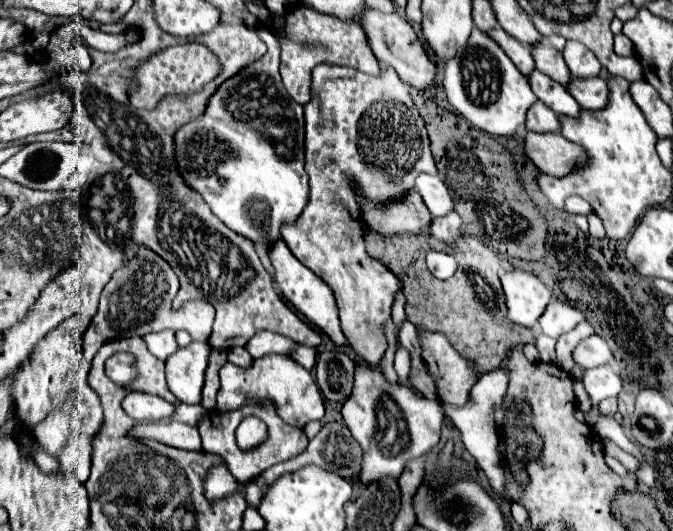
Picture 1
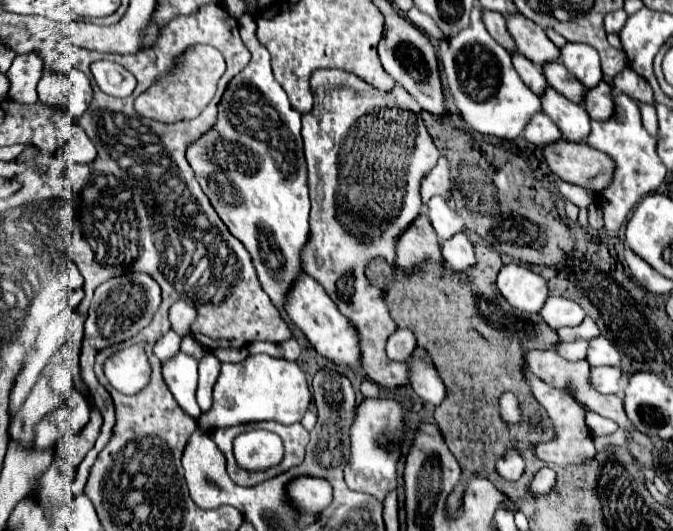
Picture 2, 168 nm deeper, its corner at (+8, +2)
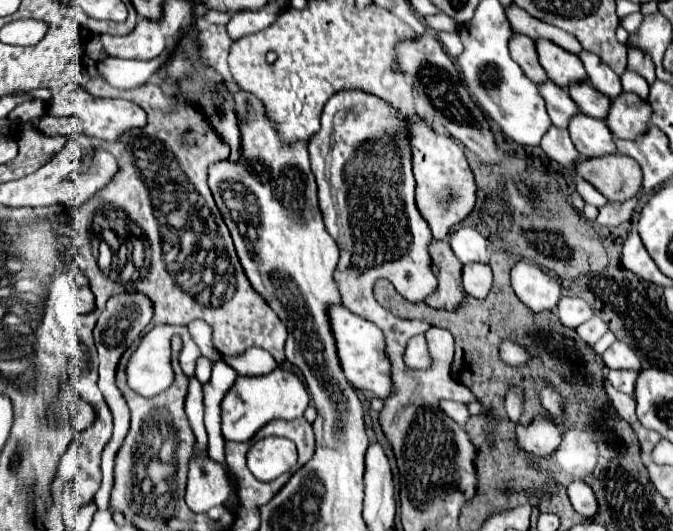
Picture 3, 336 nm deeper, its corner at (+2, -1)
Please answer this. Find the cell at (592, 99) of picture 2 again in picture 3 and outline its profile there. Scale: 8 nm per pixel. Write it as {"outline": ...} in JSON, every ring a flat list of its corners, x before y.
{"outline":[[621,93,611,99,611,111,607,115,607,127,619,139,635,139,647,131,651,121,651,105,635,93]]}

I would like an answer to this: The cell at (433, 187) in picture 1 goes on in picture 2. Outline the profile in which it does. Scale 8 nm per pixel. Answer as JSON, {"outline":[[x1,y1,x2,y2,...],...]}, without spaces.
{"outline":[[431,198,425,206,427,206,427,216,441,240,451,238,453,234,463,230,463,222,459,214,451,210,443,198]]}

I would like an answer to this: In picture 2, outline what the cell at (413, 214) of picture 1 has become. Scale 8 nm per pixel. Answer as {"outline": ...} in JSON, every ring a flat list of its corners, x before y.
{"outline":[[425,212,417,216,417,222,413,222,413,226,407,226,397,236,395,254,397,254,397,266,401,266,405,272,415,268,425,258,443,262,437,234]]}

